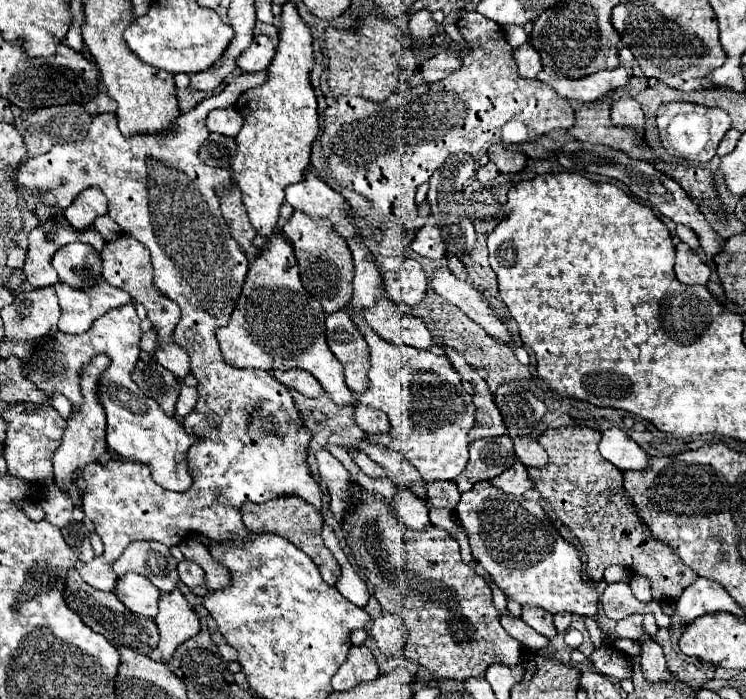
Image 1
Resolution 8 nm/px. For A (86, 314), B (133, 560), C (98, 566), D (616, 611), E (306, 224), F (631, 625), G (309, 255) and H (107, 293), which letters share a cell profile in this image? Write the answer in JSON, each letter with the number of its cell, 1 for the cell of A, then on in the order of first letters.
{"A":1,"B":2,"C":3,"D":4,"E":5,"F":6,"G":5,"H":1}

